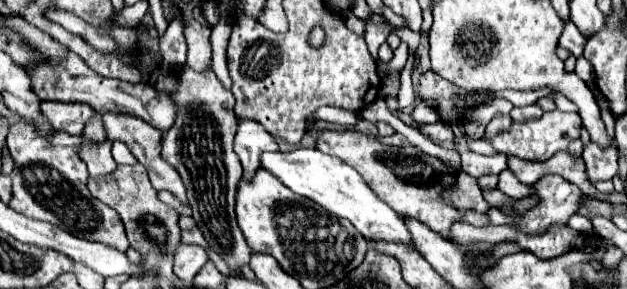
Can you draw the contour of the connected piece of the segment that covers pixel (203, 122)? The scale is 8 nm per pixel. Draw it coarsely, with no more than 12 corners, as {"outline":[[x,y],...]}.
{"outline":[[180,66],[160,156],[232,272],[250,262],[234,214],[234,94]]}

